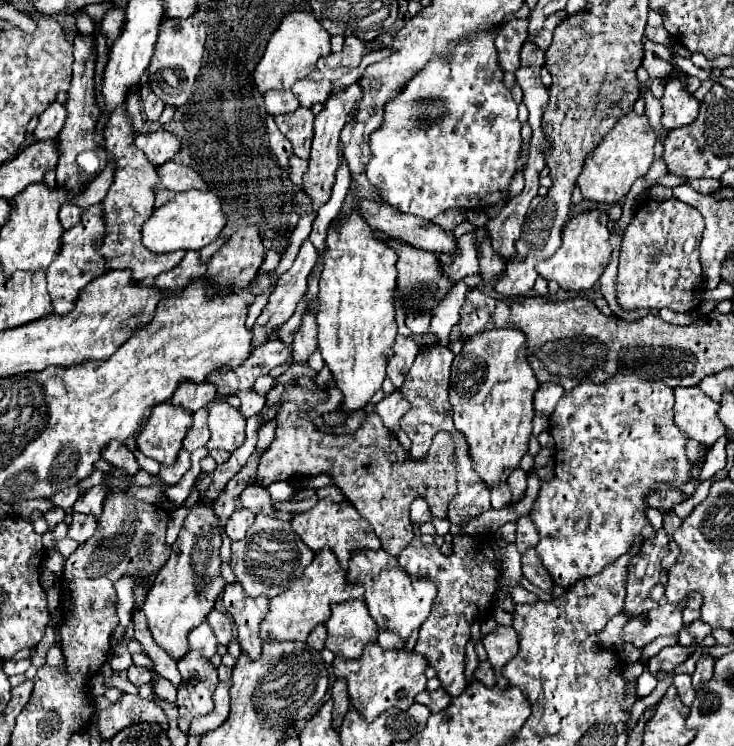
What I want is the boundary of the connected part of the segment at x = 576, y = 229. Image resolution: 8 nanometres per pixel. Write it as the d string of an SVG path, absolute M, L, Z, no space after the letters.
M593 208L587 212L579 212L575 214L563 228L563 244L561 248L543 264L537 266L539 276L547 278L547 280L555 280L561 288L565 290L573 290L573 292L583 292L593 288L593 284L601 278L603 270L607 268L607 264L611 262L611 244L609 244L609 228L607 228L609 216L605 210Z

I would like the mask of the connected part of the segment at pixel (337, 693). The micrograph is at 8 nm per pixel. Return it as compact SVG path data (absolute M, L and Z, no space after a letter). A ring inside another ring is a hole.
M339 678L339 680L333 684L333 688L331 688L331 698L333 698L333 702L335 702L335 706L333 706L333 726L335 726L335 730L339 730L339 728L341 728L341 722L343 722L343 716L345 716L345 712L349 710L349 704L351 704L349 694L347 694L347 684L345 684L343 678Z

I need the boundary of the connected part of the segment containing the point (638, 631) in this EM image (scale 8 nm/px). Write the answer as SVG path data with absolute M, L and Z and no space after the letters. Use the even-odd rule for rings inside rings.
M685 602L679 604L663 604L657 606L633 620L629 620L629 624L623 628L623 642L631 642L639 648L647 646L649 642L653 642L659 636L677 636L679 630L683 628L683 612Z

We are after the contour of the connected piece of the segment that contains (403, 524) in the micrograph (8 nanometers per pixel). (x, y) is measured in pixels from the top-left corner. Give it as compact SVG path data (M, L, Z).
M293 386L287 390L287 402L283 404L281 412L278 412L276 421L277 428L275 438L269 448L261 458L259 470L257 470L257 480L263 486L269 486L275 480L289 480L289 478L315 478L319 474L329 474L331 476L331 486L339 488L345 498L357 508L357 512L369 520L369 524L373 526L375 534L381 538L383 550L399 556L401 550L413 540L413 524L409 518L409 506L415 498L425 498L431 514L435 518L447 518L447 506L449 500L455 496L457 484L455 484L455 476L453 476L453 440L451 436L447 436L447 432L441 432L435 436L433 446L429 448L427 456L421 460L415 460L411 456L409 450L405 450L399 440L395 438L393 432L389 432L383 424L381 418L371 412L363 426L355 432L355 434L347 434L347 436L337 436L337 434L329 434L329 432L321 432L319 428L315 428L315 424L309 420L307 410L315 408L317 404L325 402L329 398L329 392L309 393L301 390L299 386Z

